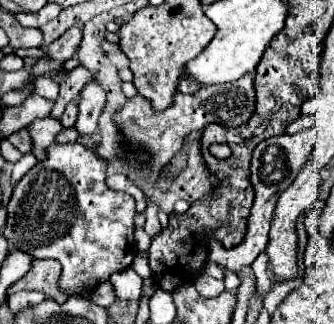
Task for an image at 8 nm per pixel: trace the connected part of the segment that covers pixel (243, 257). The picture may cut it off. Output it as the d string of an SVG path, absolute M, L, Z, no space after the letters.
M307 133L271 137L271 139L261 141L255 147L253 159L251 159L251 183L255 189L255 203L251 207L251 215L249 215L249 223L247 223L247 235L237 247L233 247L229 251L223 249L219 243L213 243L211 253L209 253L209 261L215 261L217 265L223 265L223 267L231 269L233 273L241 275L241 269L249 267L257 259L257 255L265 249L265 245L269 241L267 233L269 233L269 223L273 217L275 203L277 203L279 195L283 193L283 189L295 181L297 173L307 163L311 151L313 151L313 141L307 139Z

